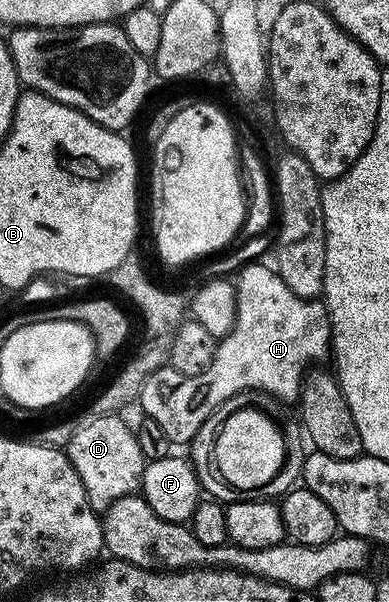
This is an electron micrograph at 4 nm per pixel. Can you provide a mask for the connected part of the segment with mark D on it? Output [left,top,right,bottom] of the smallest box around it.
[67,415,147,511]

